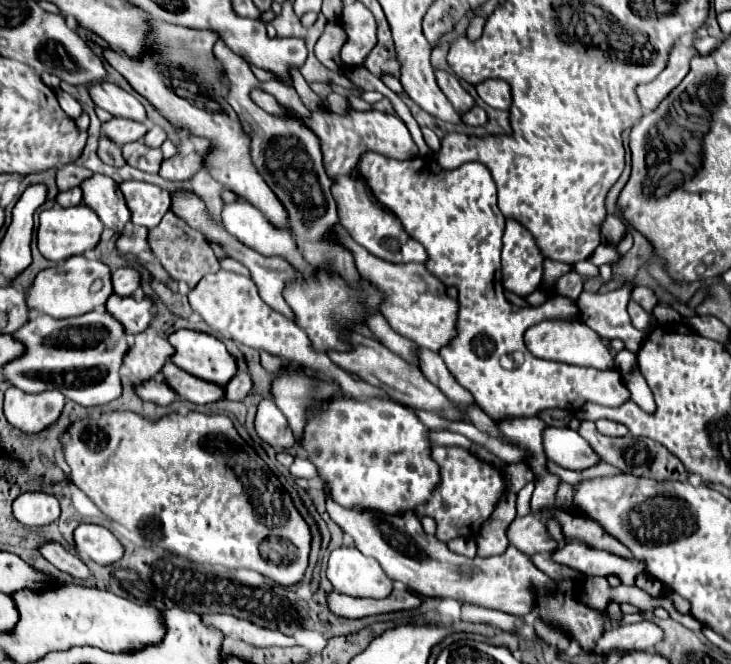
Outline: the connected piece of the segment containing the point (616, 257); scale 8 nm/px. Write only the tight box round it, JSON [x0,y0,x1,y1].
[591,245,621,265]

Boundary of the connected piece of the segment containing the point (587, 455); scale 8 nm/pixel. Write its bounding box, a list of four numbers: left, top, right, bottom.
[545,427,601,471]

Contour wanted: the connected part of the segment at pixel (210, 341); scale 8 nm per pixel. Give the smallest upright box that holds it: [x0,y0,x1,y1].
[169,329,237,385]

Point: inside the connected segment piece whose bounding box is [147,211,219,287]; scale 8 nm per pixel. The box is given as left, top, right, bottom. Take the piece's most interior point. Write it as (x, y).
(185, 254)

